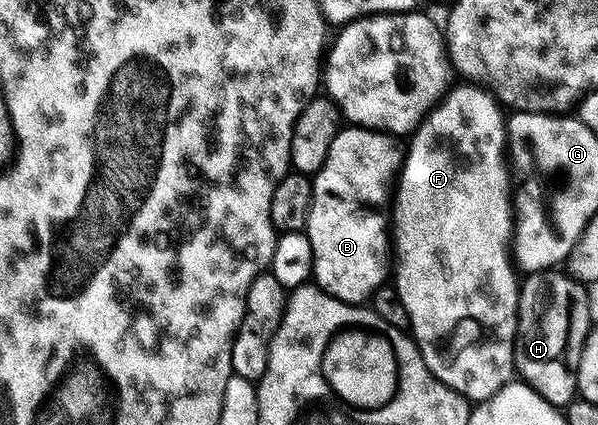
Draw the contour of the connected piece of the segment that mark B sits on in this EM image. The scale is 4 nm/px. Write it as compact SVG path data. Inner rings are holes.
M343 127L338 130L336 139L332 139L332 147L328 147L328 155L322 168L312 177L314 194L304 230L307 239L312 243L314 256L312 277L319 289L331 293L336 299L347 301L350 305L369 302L376 290L388 281L392 241L388 236L387 214L385 217L381 209L385 205L387 208L388 194L395 188L396 178L404 160L403 146L401 144L398 146L394 141L397 140L391 134L377 129Z

